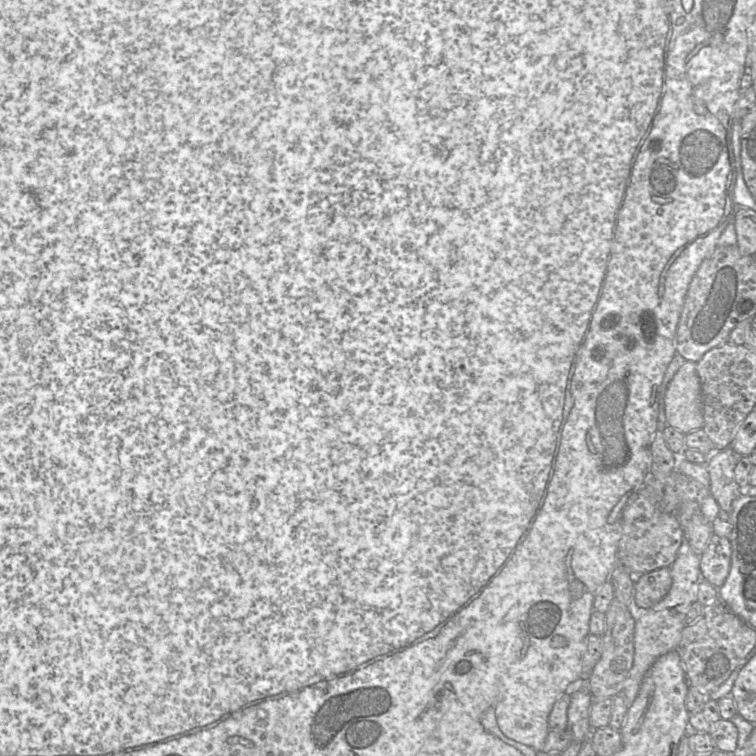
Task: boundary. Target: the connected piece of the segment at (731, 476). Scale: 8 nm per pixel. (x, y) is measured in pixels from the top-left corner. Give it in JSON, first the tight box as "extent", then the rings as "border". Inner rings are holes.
{"extent":[706,447,742,513],"border":[[[730,447],[715,451],[708,458],[706,468],[710,476],[709,490],[722,511],[730,513],[734,500],[740,495],[735,479],[735,466],[742,456]]]}

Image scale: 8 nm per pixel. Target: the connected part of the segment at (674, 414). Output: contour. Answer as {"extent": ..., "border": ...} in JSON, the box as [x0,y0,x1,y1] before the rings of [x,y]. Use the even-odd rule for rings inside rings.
{"extent":[665,361,702,434],"border":[[[686,361],[670,381],[665,393],[666,423],[684,434],[702,429],[701,383],[696,362]]]}

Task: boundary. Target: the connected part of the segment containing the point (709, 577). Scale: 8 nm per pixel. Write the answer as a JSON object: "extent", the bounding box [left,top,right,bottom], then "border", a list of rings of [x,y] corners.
{"extent":[700,534,731,588],"border":[[[713,534],[706,550],[700,555],[700,570],[703,579],[720,588],[730,571],[731,554],[729,538]]]}

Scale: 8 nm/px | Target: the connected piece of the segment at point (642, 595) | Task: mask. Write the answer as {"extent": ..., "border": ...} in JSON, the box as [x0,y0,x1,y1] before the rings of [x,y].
{"extent":[634,568,672,608],"border":[[[660,568],[636,576],[634,602],[640,608],[658,604],[670,591],[672,577],[670,568]]]}

